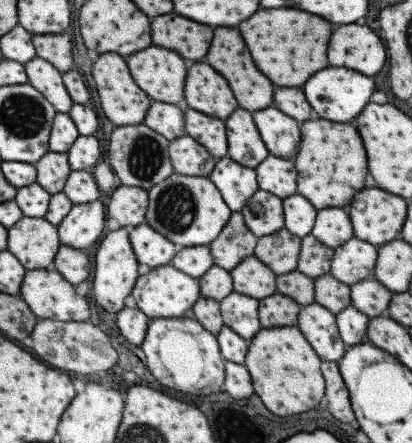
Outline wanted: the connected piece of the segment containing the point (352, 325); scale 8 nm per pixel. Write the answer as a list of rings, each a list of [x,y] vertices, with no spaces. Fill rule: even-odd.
[[[349,305],[335,315],[335,325],[341,341],[348,346],[366,342],[369,318]]]

